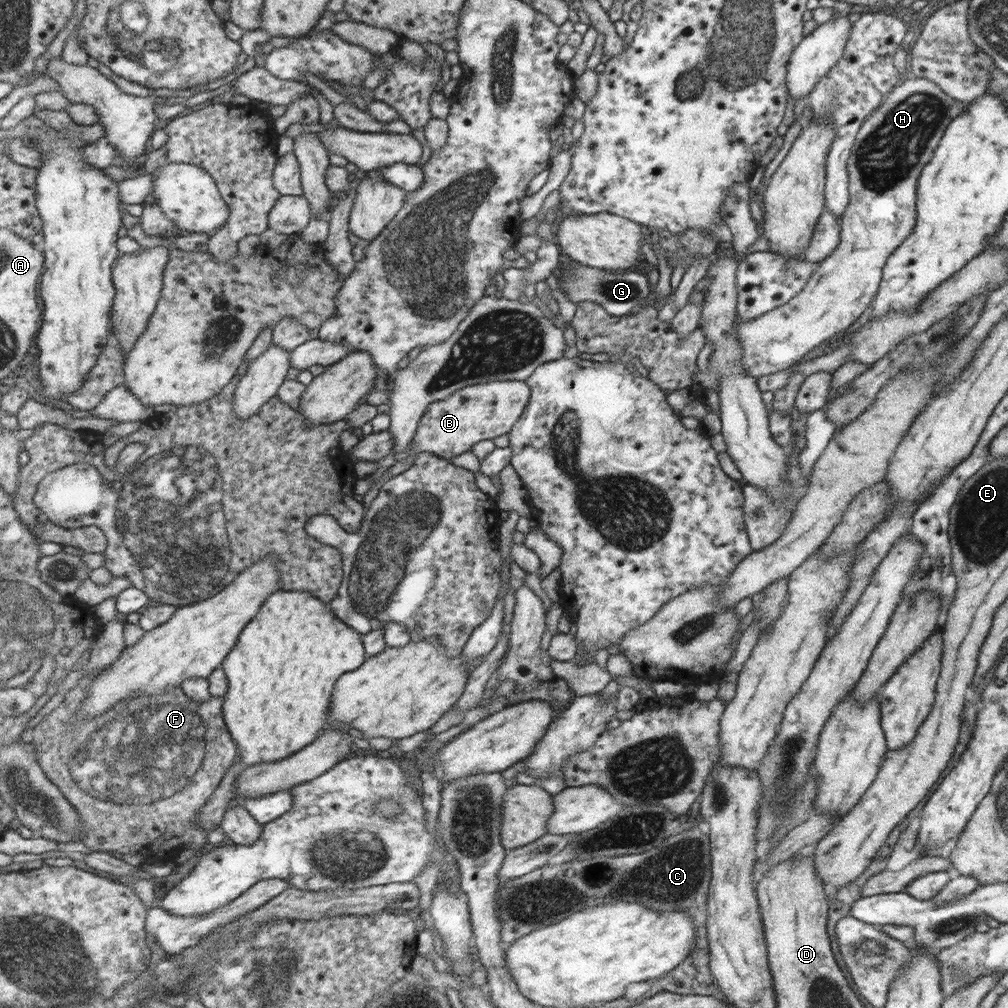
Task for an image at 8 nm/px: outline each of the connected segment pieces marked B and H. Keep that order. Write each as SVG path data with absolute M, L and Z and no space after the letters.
M495 380L481 384L473 384L455 391L445 399L432 402L419 420L410 443L408 457L404 461L396 461L379 476L379 480L387 481L403 472L417 454L429 452L439 459L449 461L459 456L481 439L492 440L500 434L512 433L517 420L530 398L530 387L520 380Z
M909 77L879 103L879 112L859 127L859 140L855 140L855 152L851 153L851 160L846 160L846 168L851 168L851 208L841 217L839 232L841 233L838 247L823 260L818 262L816 270L810 274L801 291L790 302L782 304L773 311L764 313L757 319L749 320L738 327L738 341L742 346L742 358L738 364L757 377L795 364L801 356L813 350L821 340L831 338L833 334L847 328L859 314L874 300L877 284L881 284L882 268L891 255L911 235L913 222L917 222L917 203L915 202L915 180L921 174L922 168L933 156L944 128L966 110L968 103L964 103L947 96L936 84L930 80Z

